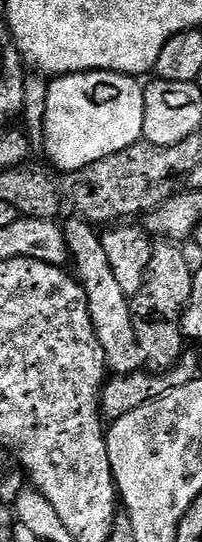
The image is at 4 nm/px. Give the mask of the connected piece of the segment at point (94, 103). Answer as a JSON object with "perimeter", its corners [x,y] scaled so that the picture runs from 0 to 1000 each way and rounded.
{"perimeter":[[[426,129],[406,137],[317,137],[272,142],[238,162],[238,199],[218,214],[218,258],[228,260],[218,284],[223,290],[248,290],[238,293],[243,304],[287,317],[302,317],[302,314],[381,317],[421,314],[436,303],[475,303],[495,295],[515,295],[515,288],[554,288],[574,280],[673,266],[703,255],[703,238],[713,236],[713,159],[708,153],[683,151],[698,149],[678,142],[634,137],[579,137],[550,129]]]}

